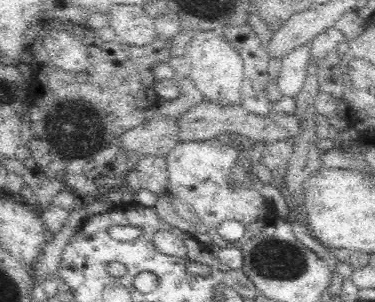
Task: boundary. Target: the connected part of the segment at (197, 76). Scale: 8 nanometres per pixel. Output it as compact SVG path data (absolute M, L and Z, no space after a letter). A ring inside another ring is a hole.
M205 30L191 33L191 39L183 52L191 60L191 75L202 96L209 98L209 103L223 106L239 104L239 88L243 82L243 57L217 30Z

